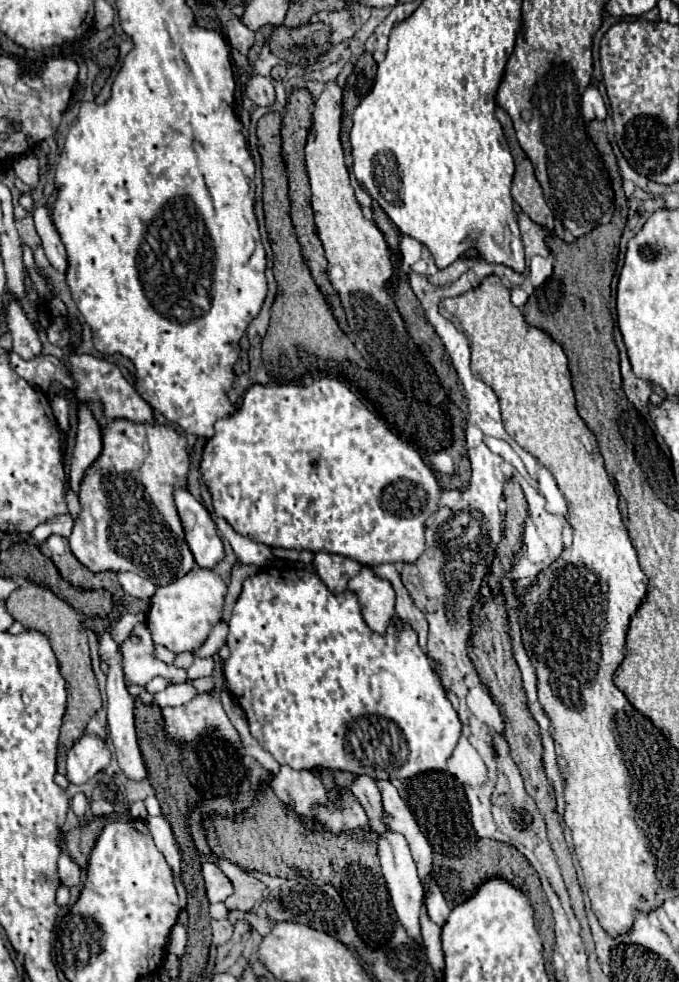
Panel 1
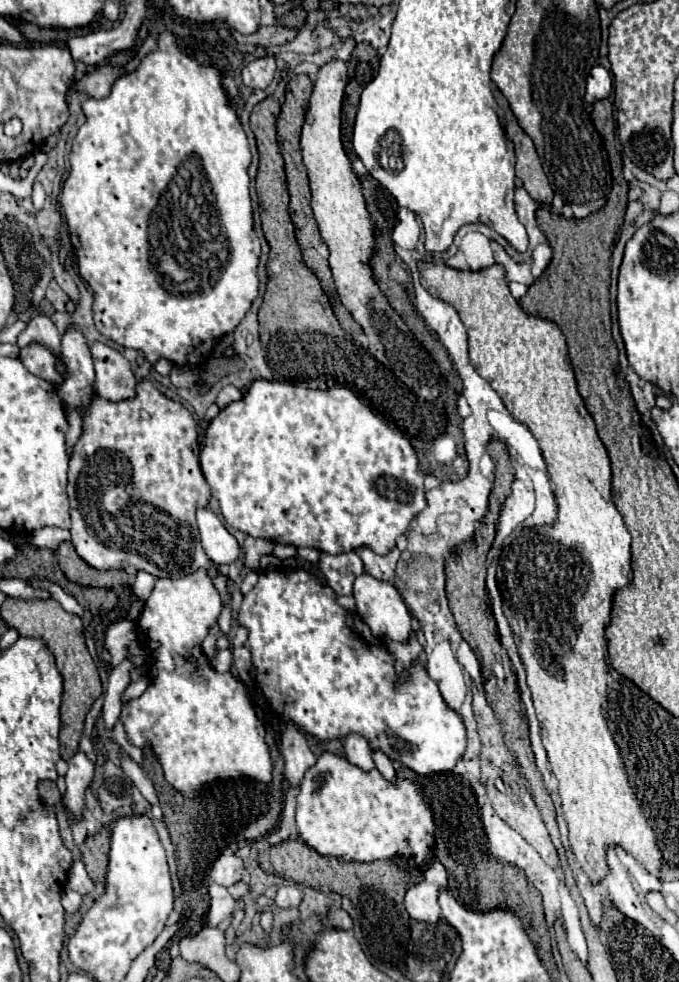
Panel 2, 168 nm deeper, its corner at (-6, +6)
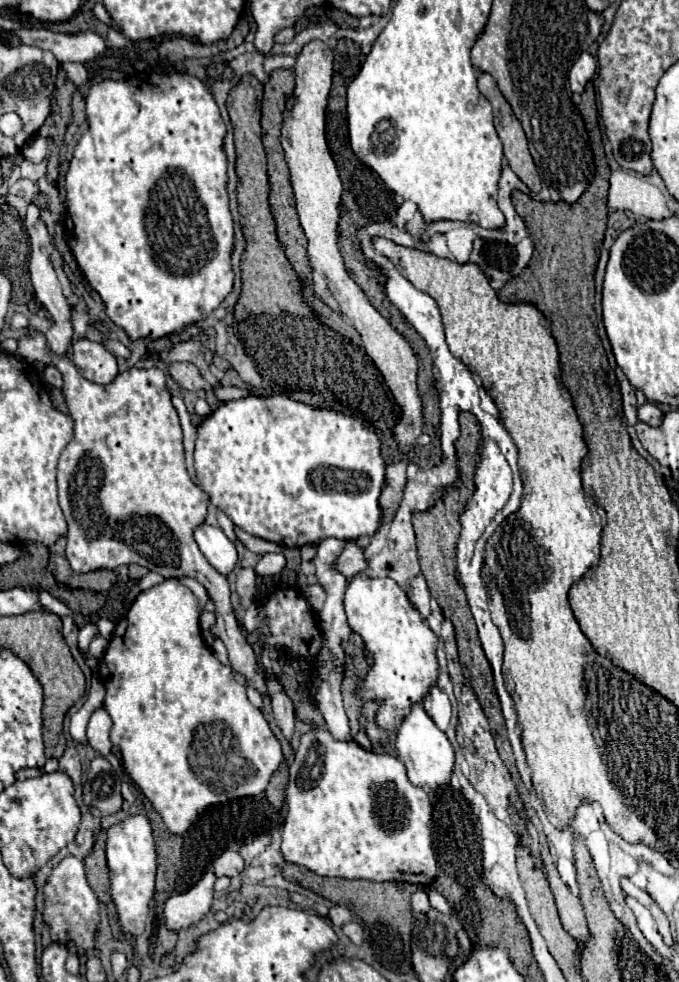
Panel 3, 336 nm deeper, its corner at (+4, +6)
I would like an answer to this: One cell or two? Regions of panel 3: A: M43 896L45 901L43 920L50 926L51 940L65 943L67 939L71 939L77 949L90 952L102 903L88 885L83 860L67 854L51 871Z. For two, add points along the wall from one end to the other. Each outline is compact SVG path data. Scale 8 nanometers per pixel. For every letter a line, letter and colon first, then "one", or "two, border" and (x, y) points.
A: one

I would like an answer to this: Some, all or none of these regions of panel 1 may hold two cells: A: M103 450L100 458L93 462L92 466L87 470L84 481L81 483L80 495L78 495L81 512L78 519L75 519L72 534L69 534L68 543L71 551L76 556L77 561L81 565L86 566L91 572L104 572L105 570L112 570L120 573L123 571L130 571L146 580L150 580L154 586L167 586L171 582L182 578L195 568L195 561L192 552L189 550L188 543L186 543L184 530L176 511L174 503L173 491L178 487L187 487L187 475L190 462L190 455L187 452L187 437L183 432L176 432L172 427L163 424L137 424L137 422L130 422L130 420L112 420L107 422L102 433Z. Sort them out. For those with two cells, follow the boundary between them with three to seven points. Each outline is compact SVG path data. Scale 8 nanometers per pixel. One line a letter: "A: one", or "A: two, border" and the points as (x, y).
A: one

